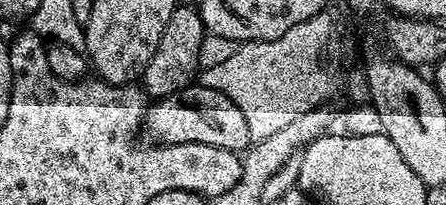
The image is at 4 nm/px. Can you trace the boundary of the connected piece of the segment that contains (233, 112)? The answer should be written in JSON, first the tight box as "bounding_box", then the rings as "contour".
{"bounding_box":[143,83,253,154],"contour":[[[200,83],[187,85],[173,95],[160,97],[154,103],[148,104],[143,125],[145,133],[151,136],[148,138],[160,145],[205,143],[209,147],[225,147],[225,151],[242,154],[253,144],[248,122],[242,115],[241,108],[221,91]]]}

